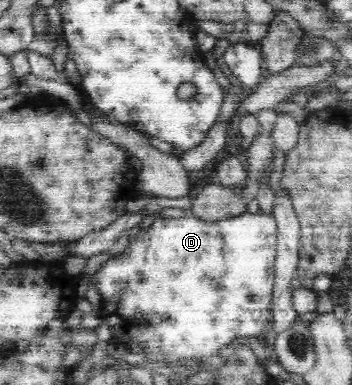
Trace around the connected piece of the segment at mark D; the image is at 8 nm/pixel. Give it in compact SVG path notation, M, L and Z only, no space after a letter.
M247 211L237 215L237 217L225 218L221 221L205 221L201 220L191 213L182 218L157 218L151 226L140 230L136 237L131 239L126 250L119 255L112 257L103 267L100 267L95 273L90 276L87 272L80 273L85 281L92 283L97 291L100 291L103 303L98 314L103 319L104 323L109 325L112 331L111 343L115 345L124 345L127 348L127 343L135 343L139 347L139 354L150 353L159 355L171 363L185 363L189 359L195 357L213 357L219 355L219 349L229 345L233 339L239 337L259 337L261 331L269 330L271 319L271 302L272 291L275 281L275 260L277 253L277 226L274 215L267 215L260 211L256 214L251 214Z

